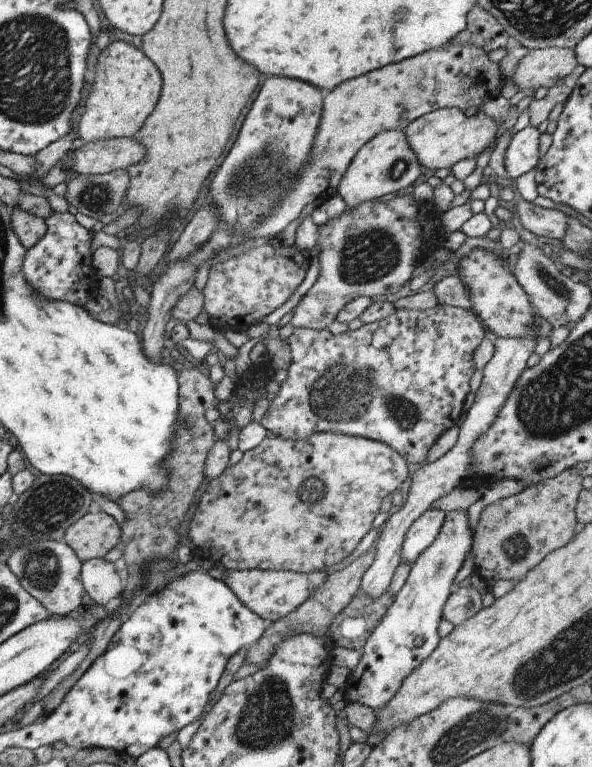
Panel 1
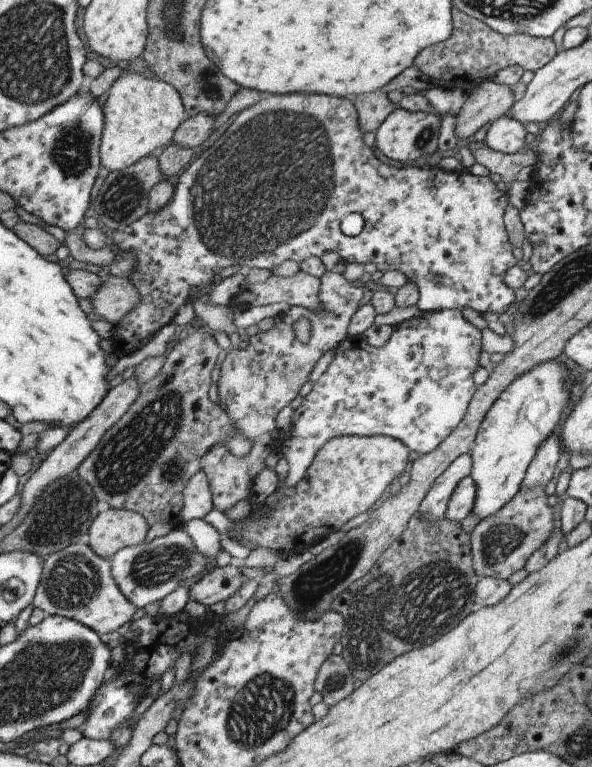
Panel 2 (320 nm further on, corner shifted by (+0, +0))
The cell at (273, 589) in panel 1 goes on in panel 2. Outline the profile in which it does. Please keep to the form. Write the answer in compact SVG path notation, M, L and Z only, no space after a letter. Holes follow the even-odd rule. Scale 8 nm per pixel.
M234 562L225 567L215 566L188 587L187 596L189 600L208 606L229 598L246 579L245 573L241 576Z

